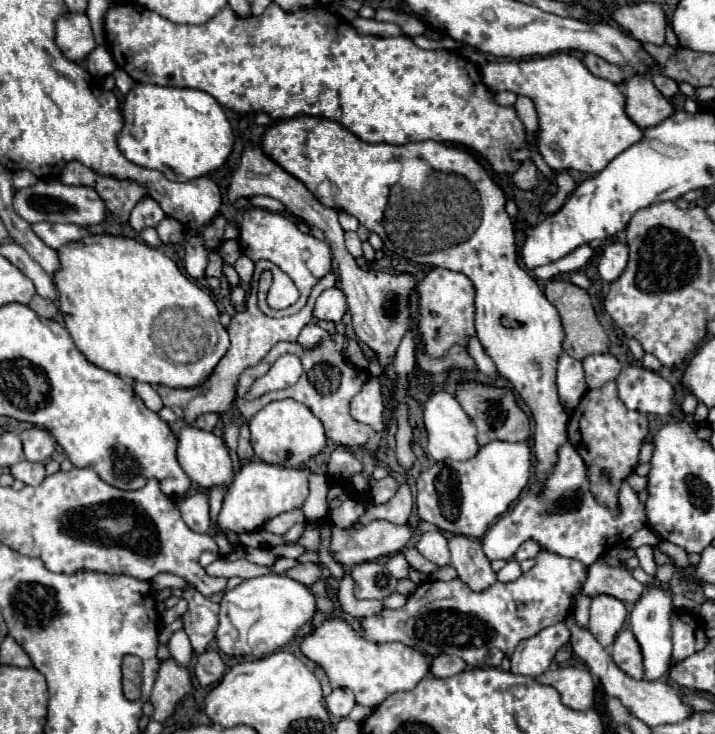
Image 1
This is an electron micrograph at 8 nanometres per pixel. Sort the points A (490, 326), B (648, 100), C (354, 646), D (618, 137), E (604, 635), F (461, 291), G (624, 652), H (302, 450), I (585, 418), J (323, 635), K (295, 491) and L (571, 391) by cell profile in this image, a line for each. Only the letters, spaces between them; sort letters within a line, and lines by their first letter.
A
B
C J
D
E
F
G
H
I
K
L

